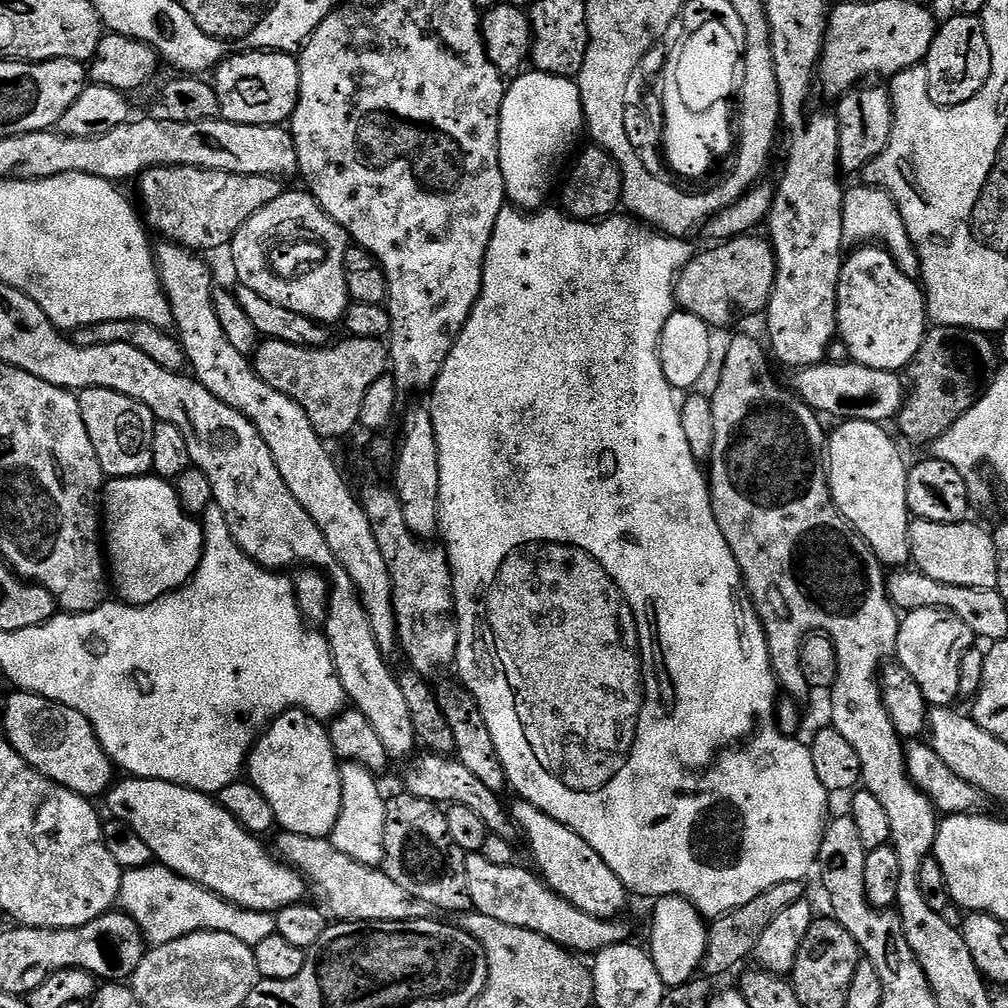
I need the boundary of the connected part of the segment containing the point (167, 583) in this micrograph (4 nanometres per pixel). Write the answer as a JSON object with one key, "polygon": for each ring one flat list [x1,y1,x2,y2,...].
{"polygon":[[155,474,112,478,102,493,102,536,110,561,110,580,125,604,149,604,183,588,198,570,204,557,204,529,197,517,189,516,180,504,175,487]]}

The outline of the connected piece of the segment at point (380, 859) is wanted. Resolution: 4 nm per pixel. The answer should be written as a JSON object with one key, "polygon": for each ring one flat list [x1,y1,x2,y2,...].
{"polygon":[[344,762,340,765,342,777,342,810,331,834,333,846,350,854,354,862,362,862,367,868,384,863,384,835,386,834,386,806,388,800,380,793,377,777,366,766]]}

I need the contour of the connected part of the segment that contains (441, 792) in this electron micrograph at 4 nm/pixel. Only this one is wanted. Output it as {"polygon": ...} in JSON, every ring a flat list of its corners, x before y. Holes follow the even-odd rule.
{"polygon":[[423,754,415,757,416,765,404,776,404,784,407,795,417,796,423,800,430,800,434,804,441,806,451,806,461,804,469,810,474,810,482,822,486,822,489,833,498,838,506,838,515,841,518,836,518,829,512,813,500,799,501,793,489,790,474,773,462,766,462,762,452,756,438,756,435,754],[420,756,420,757,419,757]]}

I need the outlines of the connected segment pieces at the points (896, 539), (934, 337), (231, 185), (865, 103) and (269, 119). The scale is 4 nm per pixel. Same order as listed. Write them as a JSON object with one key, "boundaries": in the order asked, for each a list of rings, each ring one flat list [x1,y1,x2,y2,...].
{"boundaries":[[[845,420,835,426,826,440,826,467,836,509,872,547,881,564,899,569,912,559,906,498,909,465,904,465,904,456,888,437,887,427,865,420]],[[929,327,924,333,924,341,918,354,914,354,911,364,906,369,906,376,909,376,907,379,910,383,907,385,904,404,900,408,898,417,901,434,916,444,931,445,932,441,946,434,946,430,950,430,950,426,954,426,954,422,958,422,958,418,966,414,966,410,975,406,997,371,998,348,989,333,975,332,973,328]],[[175,164,169,168,148,168,140,173,140,200,144,203,142,216,153,233,161,232,165,241,181,244,183,248,220,248,231,245,236,231,248,221,262,206,274,202,286,191,285,185,275,176,235,176,229,172,215,172,205,168,191,168]],[[857,86,851,92,845,92,839,97,834,115,838,122,838,150,840,151,840,171,863,173,864,168,890,142,894,114,892,113,892,93,887,87]],[[287,51,237,52,221,60,212,84,219,98,221,117,239,125,285,125,297,108,301,90,300,61]]]}

